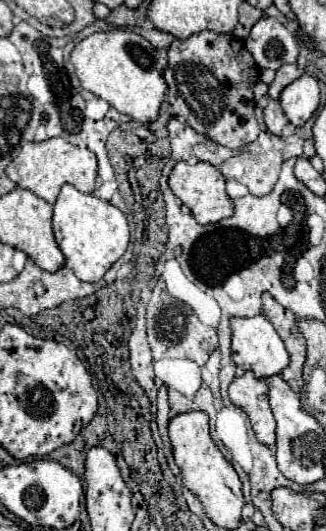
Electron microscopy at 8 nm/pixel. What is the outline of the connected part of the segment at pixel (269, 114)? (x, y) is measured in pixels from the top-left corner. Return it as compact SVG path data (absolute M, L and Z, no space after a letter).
M268 97L268 105L264 107L264 123L274 135L282 135L282 129L288 125L288 119L280 109L280 101Z

